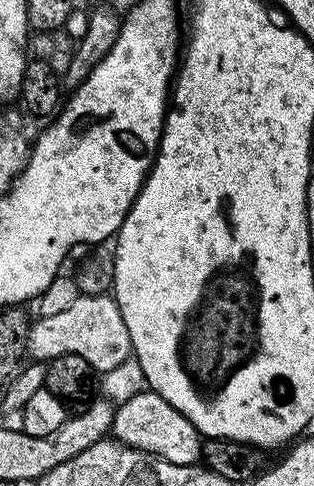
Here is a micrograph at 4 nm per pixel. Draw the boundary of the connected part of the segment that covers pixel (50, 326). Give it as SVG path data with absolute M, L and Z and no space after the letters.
M110 293L85 294L73 300L72 306L58 316L35 318L27 332L27 352L35 360L50 360L66 354L85 356L95 372L117 368L133 354L129 328L125 328L119 306Z

